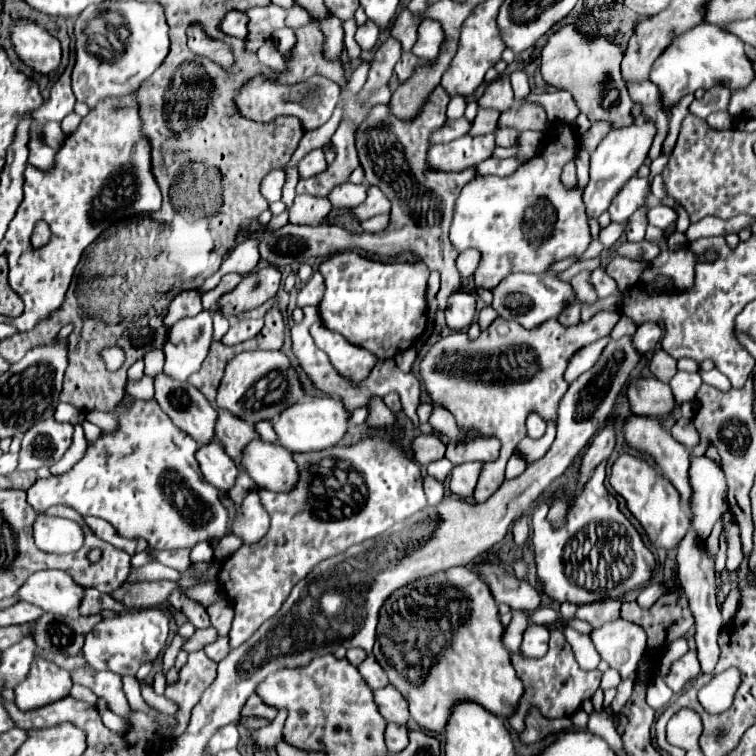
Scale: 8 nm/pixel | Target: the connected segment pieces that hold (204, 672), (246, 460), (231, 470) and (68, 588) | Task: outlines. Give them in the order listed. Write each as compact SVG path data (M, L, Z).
M203 650L191 652L187 664L179 672L179 682L165 688L165 696L179 704L179 712L175 714L177 718L175 734L183 732L193 706L199 702L203 690L215 680L215 668L217 664L211 658L207 658Z
M251 440L241 454L241 466L259 488L285 492L289 484L295 484L295 462L291 460L291 452L279 444Z
M213 440L209 444L201 444L195 452L195 458L201 466L203 476L219 490L229 490L235 484L235 476L239 474L237 464L227 456L223 446Z
M41 570L27 578L17 596L43 608L45 612L67 616L71 610L79 608L85 590L75 584L63 570Z

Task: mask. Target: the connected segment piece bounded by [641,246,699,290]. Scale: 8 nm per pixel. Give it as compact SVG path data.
M661 246L661 254L651 262L651 270L645 270L641 278L645 282L651 282L655 276L665 274L675 280L675 286L689 290L695 282L697 262L699 262L699 256L691 248L671 252L667 246Z

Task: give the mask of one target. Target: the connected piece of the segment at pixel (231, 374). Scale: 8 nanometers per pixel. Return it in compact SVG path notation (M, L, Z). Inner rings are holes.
M255 350L243 352L227 364L215 402L219 408L227 408L245 422L259 422L279 418L283 410L301 402L303 396L305 392L299 382L299 376L283 350Z

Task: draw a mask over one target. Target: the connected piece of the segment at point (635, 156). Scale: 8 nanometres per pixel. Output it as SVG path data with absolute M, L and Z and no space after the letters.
M637 122L635 126L623 128L623 130L611 130L603 142L595 148L591 154L591 166L589 166L589 182L583 188L583 204L587 218L599 218L613 202L613 198L619 194L623 184L637 176L637 170L641 168L643 160L647 158L647 152L651 148L655 136L655 126L653 124L643 124Z

